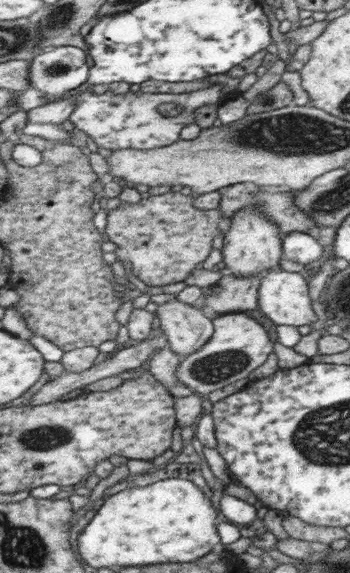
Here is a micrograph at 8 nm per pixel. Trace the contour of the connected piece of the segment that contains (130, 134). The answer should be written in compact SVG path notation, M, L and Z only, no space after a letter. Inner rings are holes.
M211 84L203 89L183 93L143 93L126 92L121 95L113 94L106 90L101 94L93 95L93 92L81 92L76 95L75 110L71 111L68 120L74 127L80 129L89 136L96 147L105 149L140 149L150 150L162 148L177 143L182 129L186 125L194 123L193 111L206 105L223 103L229 96L236 93L235 86L230 91L223 90L223 84ZM225 95L229 96L225 96ZM161 103L171 103L181 106L183 110L174 117L161 116L157 106Z

